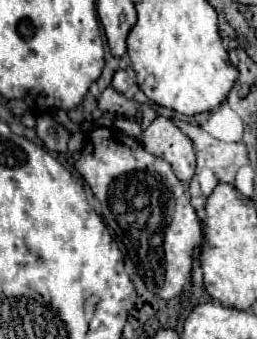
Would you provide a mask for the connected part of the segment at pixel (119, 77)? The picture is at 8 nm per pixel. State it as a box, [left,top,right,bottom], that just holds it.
[112,70,132,94]

